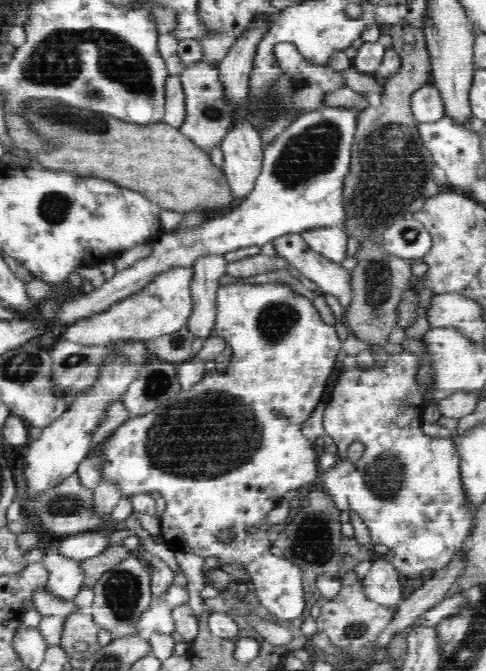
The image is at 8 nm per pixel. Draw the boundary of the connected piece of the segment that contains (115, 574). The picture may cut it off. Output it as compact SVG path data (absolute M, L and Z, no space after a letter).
M135 552L114 566L112 570L105 572L96 581L93 586L95 597L89 611L96 624L110 632L112 640L138 634L136 622L153 602L150 578L146 563L143 563L138 553Z

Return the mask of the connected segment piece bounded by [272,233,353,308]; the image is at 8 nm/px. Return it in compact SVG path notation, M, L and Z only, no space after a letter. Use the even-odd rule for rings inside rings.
M290 234L272 240L276 256L286 259L296 270L320 287L324 295L335 296L342 307L353 300L352 273L340 263L328 260L312 252L300 234Z

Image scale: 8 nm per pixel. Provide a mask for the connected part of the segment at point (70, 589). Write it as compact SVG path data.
M56 547L45 552L42 564L48 570L46 591L62 599L74 598L84 584L81 562L61 556Z

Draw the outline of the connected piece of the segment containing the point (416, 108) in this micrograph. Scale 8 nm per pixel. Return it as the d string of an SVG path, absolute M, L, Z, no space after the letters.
M432 80L416 89L411 98L413 117L418 123L429 123L446 116L442 96Z

